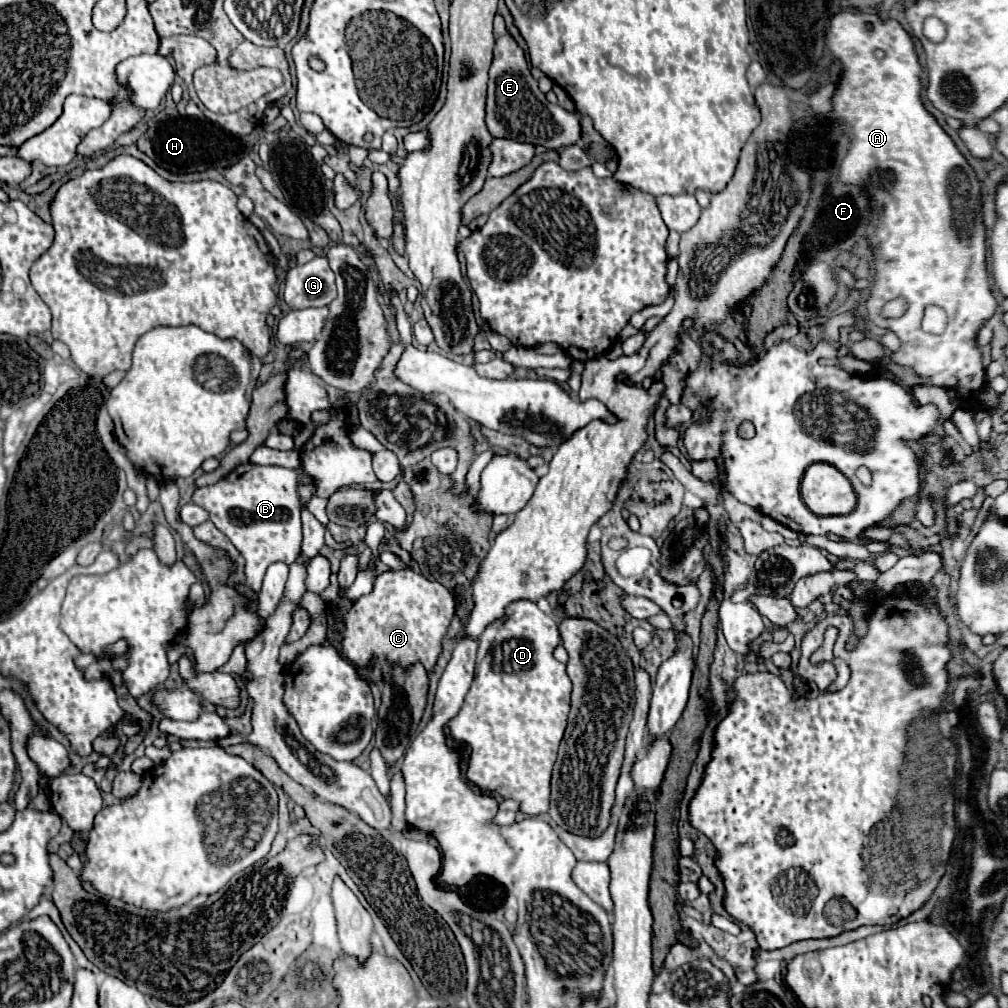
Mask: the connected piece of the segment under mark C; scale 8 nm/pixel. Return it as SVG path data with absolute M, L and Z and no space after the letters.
M413 570L385 572L377 578L377 586L373 586L371 594L361 596L361 600L355 600L353 606L349 608L345 616L347 630L343 632L343 654L349 662L357 666L367 666L371 664L371 658L377 656L383 666L389 664L409 666L413 662L421 662L429 670L437 662L437 656L441 652L441 638L445 636L453 614L455 614L453 596L439 582L429 582L427 578Z

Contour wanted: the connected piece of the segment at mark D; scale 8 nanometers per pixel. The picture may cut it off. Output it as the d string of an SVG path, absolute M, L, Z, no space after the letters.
M513 602L505 610L505 620L493 622L479 638L475 680L461 712L449 722L451 736L457 744L465 744L469 752L467 778L471 784L489 794L513 798L521 802L521 812L537 816L550 807L551 774L561 744L567 714L571 706L571 680L565 664L557 662L553 652L561 644L557 622L539 610L535 602Z

